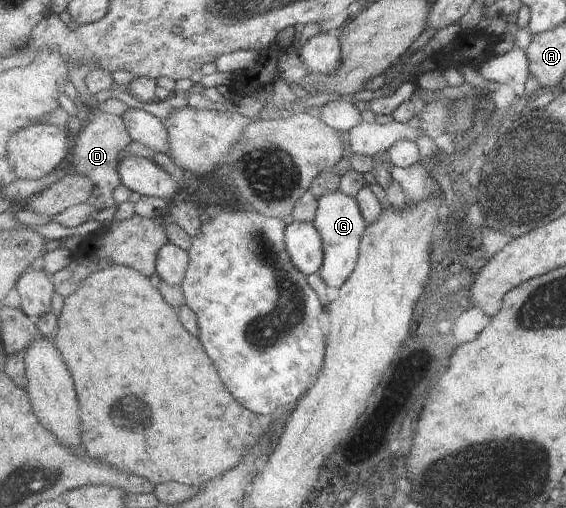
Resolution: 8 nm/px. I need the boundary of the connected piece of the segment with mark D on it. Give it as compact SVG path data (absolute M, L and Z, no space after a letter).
M98 111L83 125L81 134L74 137L72 153L69 159L74 165L74 172L92 179L94 192L88 201L97 211L115 206L112 193L121 184L121 178L117 171L120 157L134 141L129 129L125 125L125 119Z

